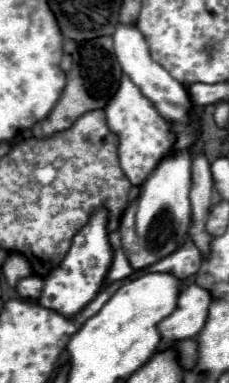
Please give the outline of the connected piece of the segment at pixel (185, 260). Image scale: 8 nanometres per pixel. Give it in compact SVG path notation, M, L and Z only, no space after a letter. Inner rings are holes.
M187 239L173 255L165 257L161 263L151 265L147 271L149 273L169 273L185 281L187 277L199 271L199 249L191 239Z

